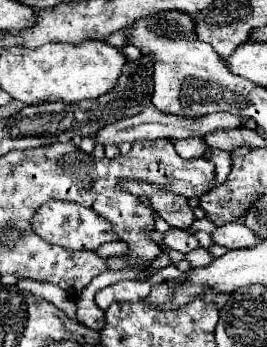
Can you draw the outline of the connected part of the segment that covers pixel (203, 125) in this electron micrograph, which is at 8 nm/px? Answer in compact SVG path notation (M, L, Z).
M147 106L145 110L141 110L137 116L133 118L123 118L123 120L117 120L115 124L111 126L105 126L101 128L93 138L99 140L99 144L119 144L119 142L133 142L137 138L149 138L149 140L155 140L155 138L189 138L189 136L205 136L209 132L215 132L215 130L235 130L235 128L243 128L243 122L245 118L243 116L233 116L229 112L215 112L215 114L207 114L207 116L201 116L201 118L181 118L181 116L171 116L171 114L161 114L157 112L157 108L153 106Z

